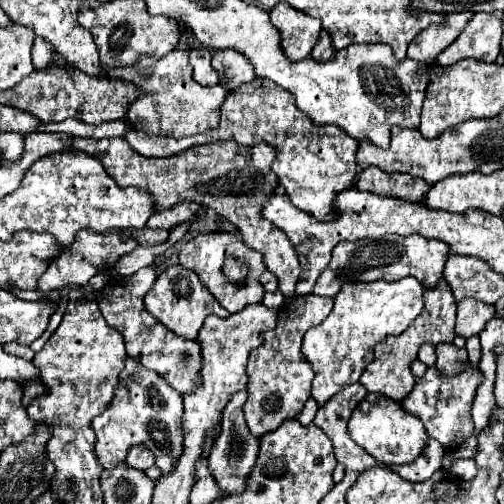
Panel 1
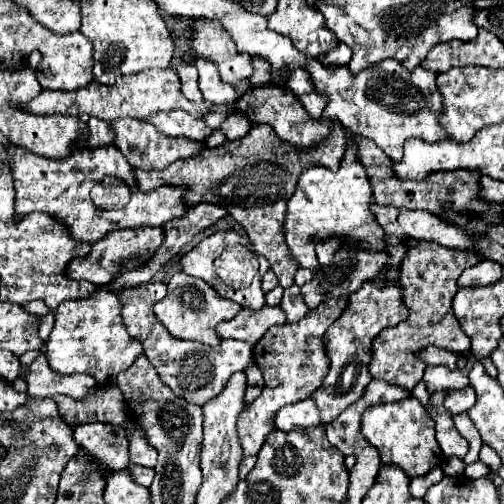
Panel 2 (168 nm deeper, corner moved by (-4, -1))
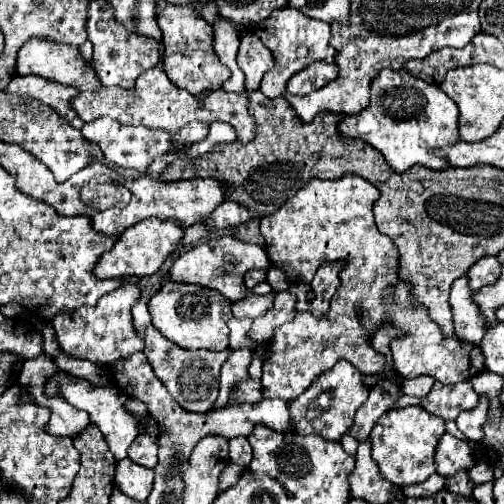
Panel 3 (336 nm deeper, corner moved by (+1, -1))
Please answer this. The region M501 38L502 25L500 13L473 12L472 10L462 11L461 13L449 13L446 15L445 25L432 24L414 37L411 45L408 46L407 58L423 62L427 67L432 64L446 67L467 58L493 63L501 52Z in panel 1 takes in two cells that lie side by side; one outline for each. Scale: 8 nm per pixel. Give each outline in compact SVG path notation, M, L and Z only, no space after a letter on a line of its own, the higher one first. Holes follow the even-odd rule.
M472 10L446 15L445 25L432 24L421 31L408 46L407 58L423 62L427 67L435 64L436 56L462 33L467 21L473 17Z
M475 12L462 33L436 56L441 67L467 58L493 63L501 52L502 25L500 13Z

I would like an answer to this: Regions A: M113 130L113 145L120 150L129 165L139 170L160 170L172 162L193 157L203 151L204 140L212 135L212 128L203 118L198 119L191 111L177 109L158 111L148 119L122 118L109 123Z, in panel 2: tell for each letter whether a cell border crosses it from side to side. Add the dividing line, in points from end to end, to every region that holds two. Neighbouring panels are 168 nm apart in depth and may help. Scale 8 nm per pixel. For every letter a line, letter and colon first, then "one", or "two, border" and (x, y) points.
A: two, border (145, 120), (161, 133), (167, 134), (170, 137), (181, 136), (203, 142)

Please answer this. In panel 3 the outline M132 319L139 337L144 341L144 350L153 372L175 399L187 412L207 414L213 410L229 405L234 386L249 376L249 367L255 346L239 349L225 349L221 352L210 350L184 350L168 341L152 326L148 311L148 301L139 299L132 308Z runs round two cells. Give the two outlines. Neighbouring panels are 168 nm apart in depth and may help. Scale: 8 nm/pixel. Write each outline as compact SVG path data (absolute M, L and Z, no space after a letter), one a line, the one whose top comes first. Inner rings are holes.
M139 299L132 308L132 319L139 337L144 341L144 350L153 372L175 399L187 412L207 414L216 410L216 398L219 395L221 365L229 358L230 349L221 352L210 350L184 350L168 341L152 326L148 311L148 301Z
M255 346L230 349L229 358L221 365L219 395L216 409L229 405L234 386L249 376L249 367Z

